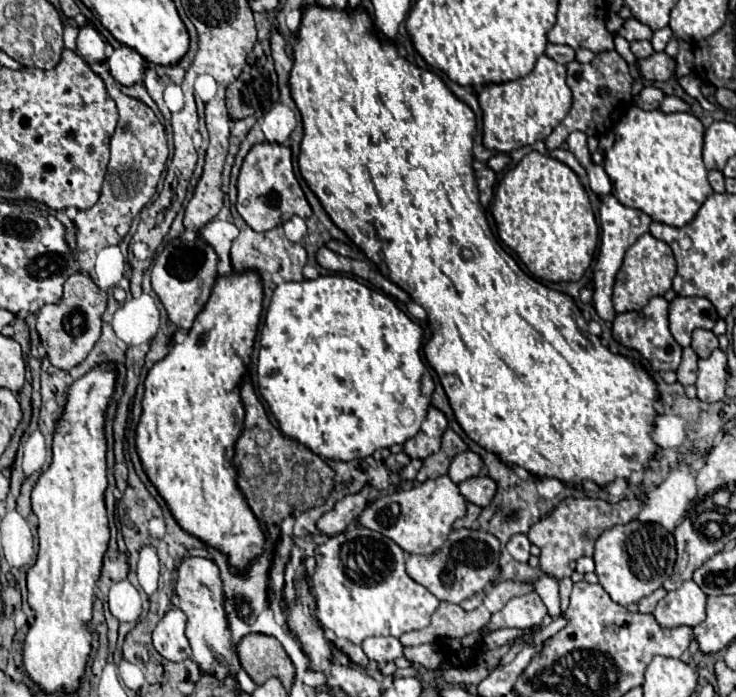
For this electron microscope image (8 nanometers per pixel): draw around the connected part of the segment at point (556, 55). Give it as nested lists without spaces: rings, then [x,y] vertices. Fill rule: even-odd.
[[[548,45],[546,55],[548,55],[548,57],[552,57],[554,61],[562,63],[562,65],[568,65],[570,61],[574,61],[576,51],[574,51],[572,47],[568,47],[568,45]]]

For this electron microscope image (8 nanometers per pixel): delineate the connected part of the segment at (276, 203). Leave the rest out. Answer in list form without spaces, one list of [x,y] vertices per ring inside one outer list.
[[[260,143],[250,149],[246,155],[240,175],[238,175],[238,201],[236,209],[240,217],[254,229],[254,231],[270,231],[290,217],[298,215],[308,219],[312,209],[302,193],[302,187],[294,175],[292,167],[292,153],[288,147],[278,143]]]

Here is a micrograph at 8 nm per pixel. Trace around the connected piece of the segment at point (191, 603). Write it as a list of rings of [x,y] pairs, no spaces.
[[[186,557],[182,559],[174,583],[176,591],[176,607],[186,615],[186,637],[192,645],[192,659],[200,665],[202,671],[214,673],[216,677],[236,675],[240,669],[240,661],[236,659],[230,643],[232,635],[224,615],[224,589],[220,581],[218,567],[212,559],[202,557]]]

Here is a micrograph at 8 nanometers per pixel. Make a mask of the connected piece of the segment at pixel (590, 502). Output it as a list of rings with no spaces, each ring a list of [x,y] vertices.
[[[566,497],[562,499],[550,515],[534,523],[528,531],[530,543],[540,547],[540,569],[556,579],[570,577],[574,573],[576,561],[580,557],[592,557],[594,553],[594,543],[606,531],[608,527],[632,521],[638,517],[640,509],[644,505],[644,499],[622,499],[620,503],[608,503],[604,499],[576,499],[576,497]]]

